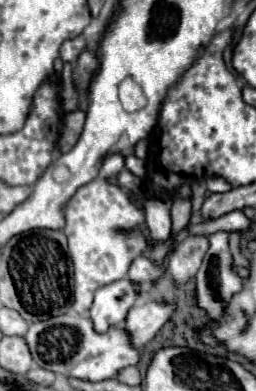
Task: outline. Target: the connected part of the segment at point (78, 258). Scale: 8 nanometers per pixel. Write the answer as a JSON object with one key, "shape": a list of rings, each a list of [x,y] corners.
{"shape":[[[110,154],[104,159],[99,174],[93,182],[81,186],[77,194],[65,206],[65,236],[69,240],[69,252],[75,268],[75,302],[73,308],[77,312],[89,310],[93,302],[93,294],[97,288],[123,280],[129,272],[133,258],[137,258],[145,248],[145,240],[137,228],[145,222],[145,214],[131,204],[127,194],[109,184],[108,178],[117,175],[124,169],[125,156]]]}

